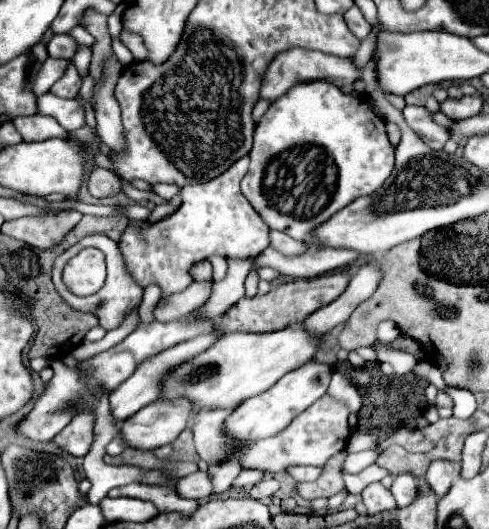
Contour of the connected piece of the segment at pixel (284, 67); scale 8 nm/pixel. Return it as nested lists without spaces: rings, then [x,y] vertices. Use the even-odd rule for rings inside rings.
[[[292,47],[288,51],[282,51],[278,53],[266,73],[264,73],[264,79],[262,79],[262,89],[260,89],[260,99],[266,99],[266,101],[274,101],[278,99],[284,91],[288,91],[294,83],[302,83],[302,81],[328,81],[328,83],[334,83],[338,87],[342,85],[348,85],[352,81],[356,81],[360,77],[356,65],[352,63],[352,59],[340,59],[340,57],[334,57],[334,55],[326,55],[326,53],[320,53],[320,51],[310,51],[310,49],[300,49],[300,47]]]

